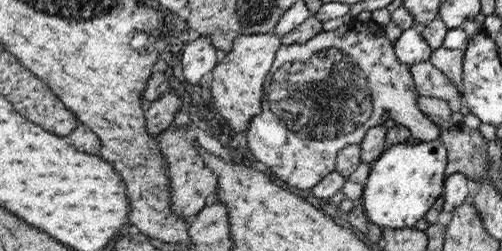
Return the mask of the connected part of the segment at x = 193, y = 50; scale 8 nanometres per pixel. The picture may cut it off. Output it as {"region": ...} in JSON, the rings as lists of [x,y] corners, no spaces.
{"region":[[[200,36],[187,44],[181,54],[181,66],[183,66],[183,78],[189,84],[195,84],[197,80],[202,82],[208,78],[217,65],[215,50],[209,38],[205,36]]]}

